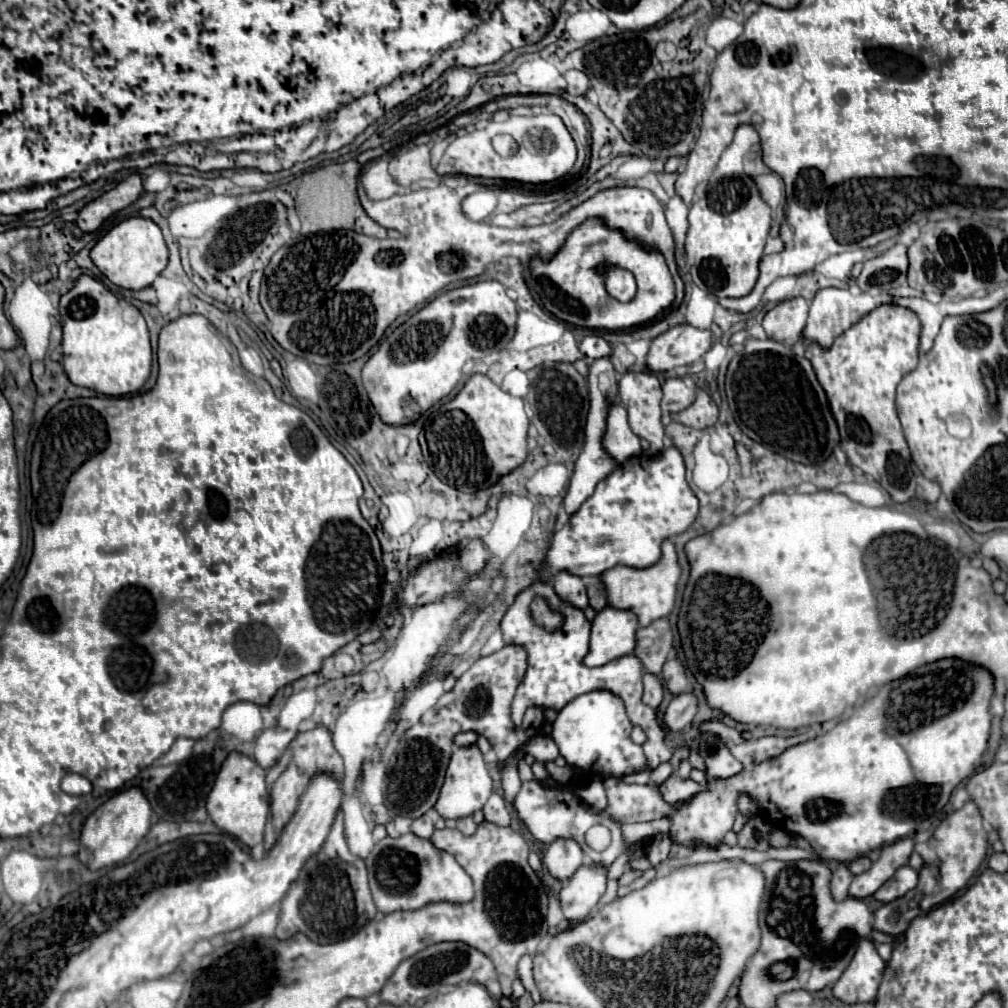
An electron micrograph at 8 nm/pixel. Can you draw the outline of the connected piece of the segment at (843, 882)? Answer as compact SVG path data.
M839 864L835 870L833 870L833 878L831 878L831 894L833 894L833 900L845 900L849 894L849 884L851 884L851 872L845 864Z

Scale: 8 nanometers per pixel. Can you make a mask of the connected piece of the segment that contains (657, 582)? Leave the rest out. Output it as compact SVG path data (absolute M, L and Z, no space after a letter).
M665 540L661 546L661 560L657 564L649 568L611 568L609 572L603 572L599 580L605 586L607 606L637 612L639 624L649 626L653 620L659 620L671 614L675 606L675 592L677 592L679 576L681 576L681 568L677 562L675 546L671 540Z

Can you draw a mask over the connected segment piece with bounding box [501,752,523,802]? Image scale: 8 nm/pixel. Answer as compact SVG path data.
M519 752L517 756L513 756L513 758L505 764L505 770L503 770L503 774L501 774L505 798L507 798L509 802L515 800L515 796L517 796L517 792L519 792L519 788L521 788L521 780L519 780L519 774L517 774L517 760L519 760L519 756L523 756L523 754Z

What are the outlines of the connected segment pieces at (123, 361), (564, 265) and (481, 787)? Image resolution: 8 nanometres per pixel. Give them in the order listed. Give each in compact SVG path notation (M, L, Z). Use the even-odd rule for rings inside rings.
M79 276L77 284L61 298L59 314L63 320L63 366L75 386L95 390L103 396L125 396L143 388L143 384L151 376L153 350L145 318L133 304L111 294L101 280L95 280L91 276Z
M587 220L577 226L565 246L555 254L551 264L551 278L561 278L561 320L581 328L627 330L655 320L675 300L675 284L663 256L657 250L643 250L633 240L625 240L621 232L609 230L601 220ZM603 266L627 268L635 274L637 296L623 304L609 296L605 290Z
M473 744L469 748L457 748L451 756L447 774L445 774L445 782L439 794L439 800L435 804L435 810L445 818L445 820L459 820L465 816L471 816L473 812L481 810L485 806L485 802L491 796L491 776L485 768L485 760L483 754L479 752L479 748Z

